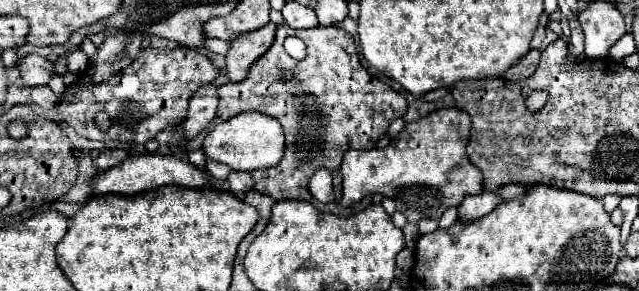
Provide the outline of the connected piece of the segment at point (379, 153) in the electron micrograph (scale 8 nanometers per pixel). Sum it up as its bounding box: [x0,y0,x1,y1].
[341,108,483,222]

